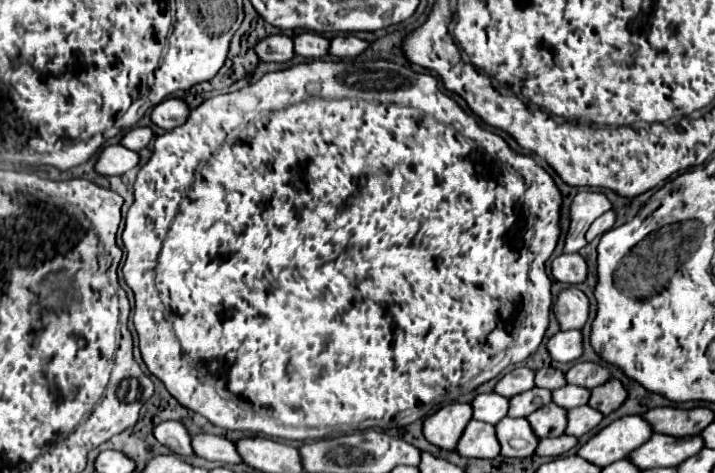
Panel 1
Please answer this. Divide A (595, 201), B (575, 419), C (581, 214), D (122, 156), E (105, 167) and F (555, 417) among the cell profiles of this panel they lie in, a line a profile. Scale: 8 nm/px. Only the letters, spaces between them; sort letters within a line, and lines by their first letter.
A C
B
D E
F

